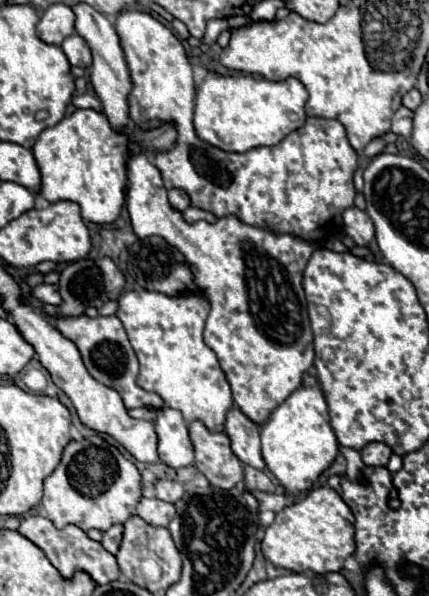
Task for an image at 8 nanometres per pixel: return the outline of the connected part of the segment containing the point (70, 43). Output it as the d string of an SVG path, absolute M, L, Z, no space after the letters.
M77 33L69 35L63 41L61 47L63 47L63 51L65 51L65 55L67 55L67 59L69 59L71 65L83 65L83 67L91 65L91 49L83 41L83 37L79 37Z

